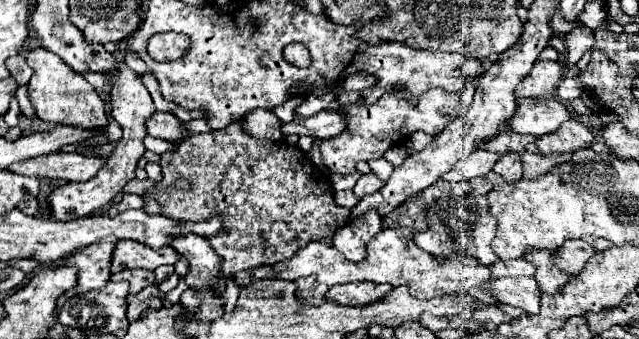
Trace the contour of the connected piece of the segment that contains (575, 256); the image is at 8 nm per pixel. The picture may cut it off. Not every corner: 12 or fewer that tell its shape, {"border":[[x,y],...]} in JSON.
{"border":[[582,239],[566,241],[552,263],[574,275],[594,255]]}

